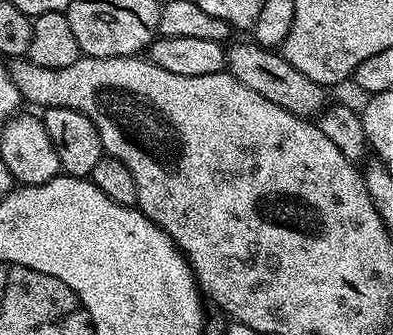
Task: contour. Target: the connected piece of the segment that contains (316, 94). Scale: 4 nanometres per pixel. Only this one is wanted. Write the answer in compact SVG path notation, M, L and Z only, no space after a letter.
M248 41L242 42L241 45L227 46L227 72L231 73L234 79L238 79L242 87L250 87L250 91L258 91L262 99L270 99L270 103L278 103L278 107L290 111L294 116L305 119L315 118L326 105L325 86L314 83L314 79L306 79L306 75L302 75L298 67L290 67L288 60L279 52L264 49L261 45Z

